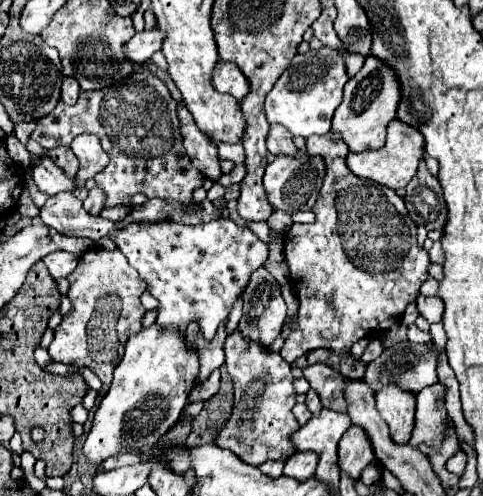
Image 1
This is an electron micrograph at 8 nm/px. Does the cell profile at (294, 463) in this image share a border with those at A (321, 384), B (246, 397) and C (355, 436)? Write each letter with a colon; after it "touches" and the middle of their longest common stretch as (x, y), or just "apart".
A: apart
B: touches (290, 456)
C: apart

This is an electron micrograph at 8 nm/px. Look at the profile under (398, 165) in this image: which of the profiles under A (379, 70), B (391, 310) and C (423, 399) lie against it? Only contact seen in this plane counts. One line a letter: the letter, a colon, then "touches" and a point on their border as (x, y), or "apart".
A: touches (378, 148)
B: touches (371, 180)
C: apart

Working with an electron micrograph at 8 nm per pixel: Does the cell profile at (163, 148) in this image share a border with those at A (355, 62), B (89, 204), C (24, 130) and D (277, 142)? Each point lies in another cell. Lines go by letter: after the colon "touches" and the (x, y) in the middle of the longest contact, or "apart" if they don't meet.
A: apart
B: touches (103, 192)
C: touches (34, 128)
D: apart

